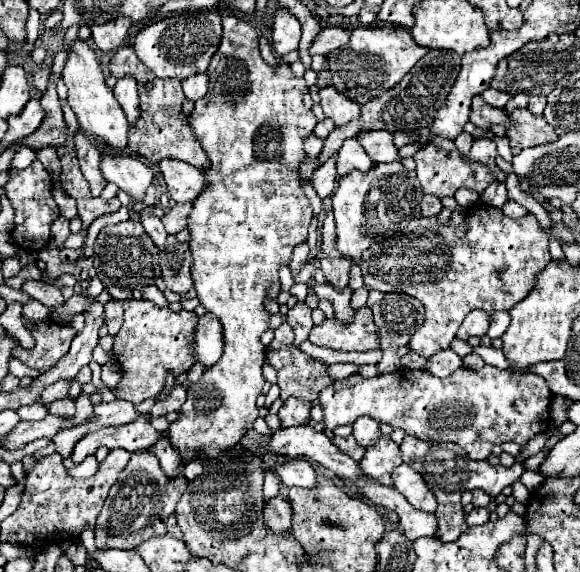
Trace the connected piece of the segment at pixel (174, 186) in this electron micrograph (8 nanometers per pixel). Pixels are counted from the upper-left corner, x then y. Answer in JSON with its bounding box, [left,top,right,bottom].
[160,160,208,204]

